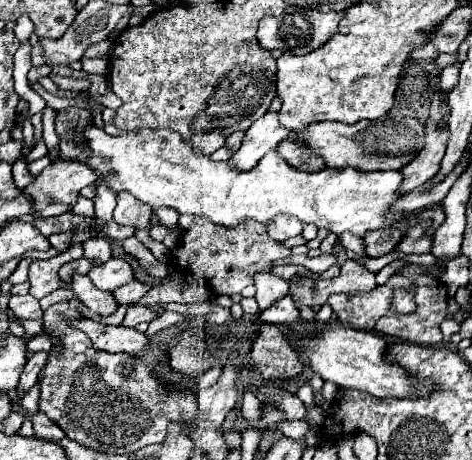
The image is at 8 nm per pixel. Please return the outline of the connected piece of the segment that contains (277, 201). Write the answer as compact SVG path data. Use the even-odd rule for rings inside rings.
M90 125L80 133L80 137L84 141L82 145L76 143L76 137L72 137L72 139L60 137L58 151L48 151L50 161L58 161L58 159L60 161L80 161L80 163L88 165L92 171L96 171L98 177L102 179L102 183L116 195L120 191L128 191L138 201L148 203L152 209L158 209L162 205L172 207L178 213L204 215L216 225L234 227L246 219L268 223L276 215L286 213L286 215L298 217L304 223L312 223L316 227L326 227L334 235L342 235L346 231L350 231L354 235L366 235L368 231L378 231L378 229L408 231L412 225L428 221L428 219L432 221L432 227L428 229L428 233L434 233L438 229L438 225L444 221L442 207L434 207L416 217L408 217L404 223L398 223L402 217L400 213L388 213L392 203L400 197L396 193L402 183L402 175L398 171L354 171L352 167L344 167L342 171L338 171L332 167L324 167L322 171L308 173L308 171L298 171L296 167L288 165L286 159L282 159L278 151L270 151L270 155L262 157L262 163L258 163L258 167L254 167L250 171L238 171L238 169L230 167L228 161L212 161L208 155L202 155L200 151L192 149L186 141L182 141L182 137L178 133L166 131L166 129L162 129L162 131L142 129L142 131L130 131L130 133L122 133L122 135L114 137L114 135L108 135L104 129ZM390 221L396 221L396 223L392 227L386 227Z

